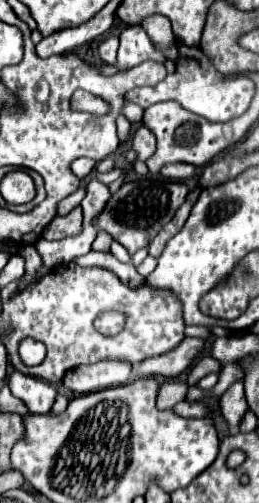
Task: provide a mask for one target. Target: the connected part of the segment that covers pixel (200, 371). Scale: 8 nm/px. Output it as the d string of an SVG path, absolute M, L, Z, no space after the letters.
M202 357L202 359L192 367L192 371L190 371L190 375L188 375L188 383L190 383L190 385L196 385L204 375L208 375L208 373L212 373L212 371L218 373L218 367L220 367L220 363L216 363L216 359L212 359L212 357Z

